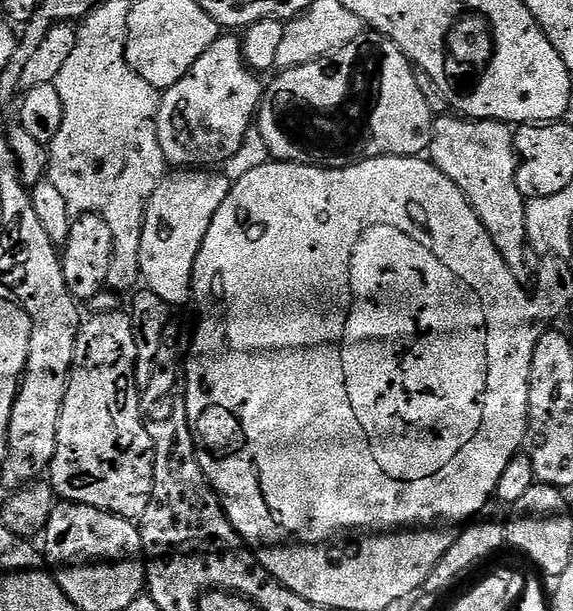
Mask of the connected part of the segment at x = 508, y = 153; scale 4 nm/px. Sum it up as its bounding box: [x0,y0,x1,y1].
[427,113,531,284]

